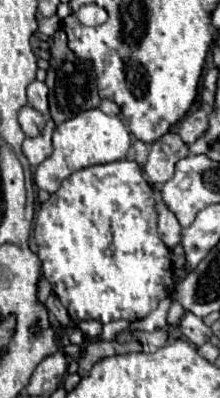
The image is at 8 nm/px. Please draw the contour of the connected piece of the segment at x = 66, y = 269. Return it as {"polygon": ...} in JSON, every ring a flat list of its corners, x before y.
{"polygon":[[129,157,71,173,61,183,59,191,39,207,35,219,35,241,43,275,73,319,95,319,99,323,143,319,157,309,159,301,169,297,175,287,171,251,157,233,153,189,145,181,143,169]]}

